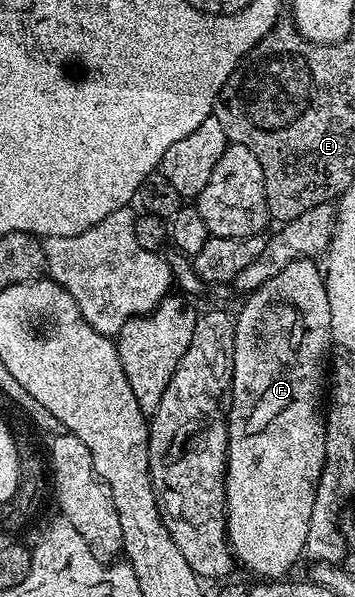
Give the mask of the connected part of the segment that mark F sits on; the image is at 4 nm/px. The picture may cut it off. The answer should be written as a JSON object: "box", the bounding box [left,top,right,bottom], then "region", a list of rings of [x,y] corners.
{"box":[226,259,332,581],"region":[[[297,259],[276,277],[268,277],[260,289],[249,292],[245,296],[246,304],[242,312],[237,312],[234,321],[234,376],[230,382],[228,400],[228,453],[226,454],[226,538],[230,540],[230,550],[239,564],[242,563],[251,571],[251,576],[262,581],[278,581],[294,567],[294,562],[303,558],[308,537],[308,517],[312,517],[314,493],[318,489],[318,478],[322,476],[322,466],[326,463],[326,421],[324,418],[324,371],[326,354],[332,348],[332,313],[328,309],[328,293],[321,266],[317,267],[314,259]]]}

